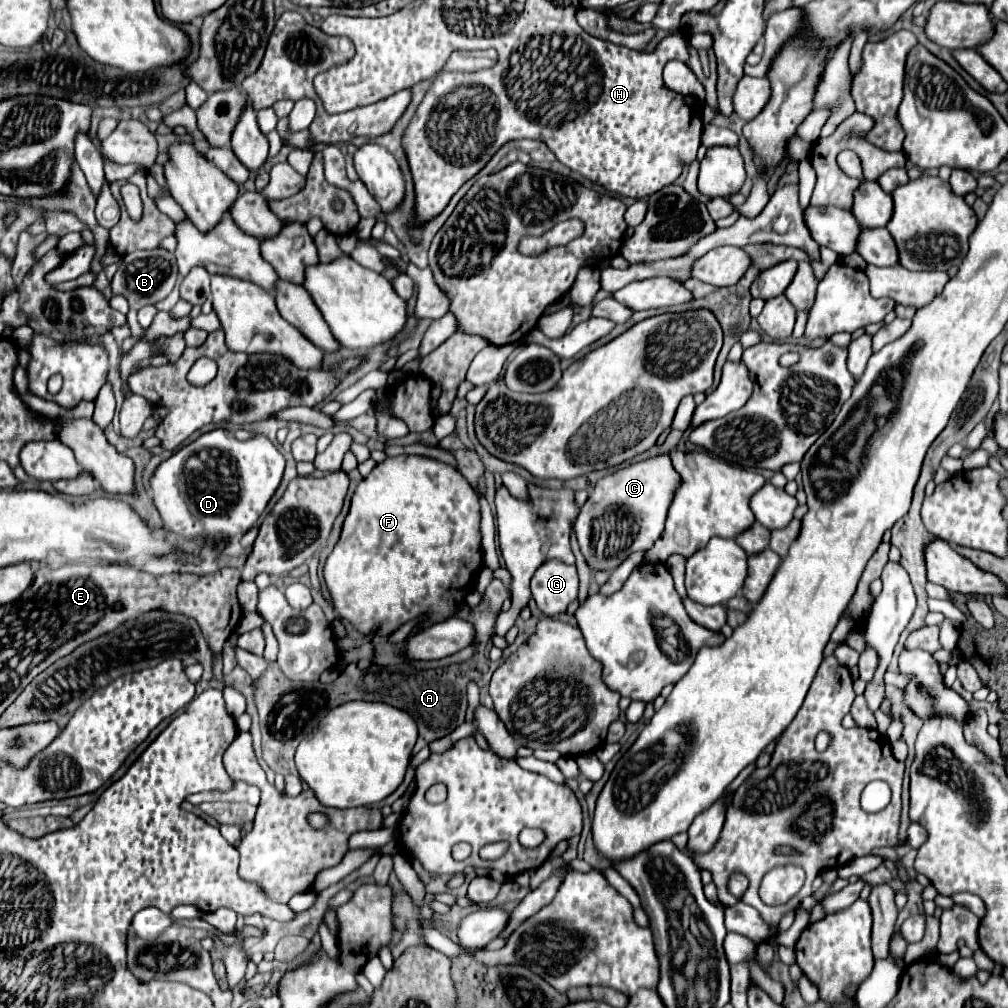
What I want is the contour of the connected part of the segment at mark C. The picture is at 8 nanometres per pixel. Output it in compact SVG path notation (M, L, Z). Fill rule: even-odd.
M661 454L657 458L649 458L643 462L635 462L627 468L620 467L617 472L601 478L595 486L595 490L591 492L589 500L583 504L581 514L575 522L575 536L581 548L581 554L585 558L585 562L589 564L591 570L615 570L629 554L639 552L639 550L649 550L655 540L661 536L663 526L665 526L665 516L669 510L669 504L673 500L673 492L679 488L679 476L671 466L671 458L669 454ZM613 510L623 510L625 514L633 516L633 520L639 520L639 532L633 536L633 542L629 548L625 550L605 550L605 554L601 554L599 550L593 550L593 520L605 516L607 512Z

